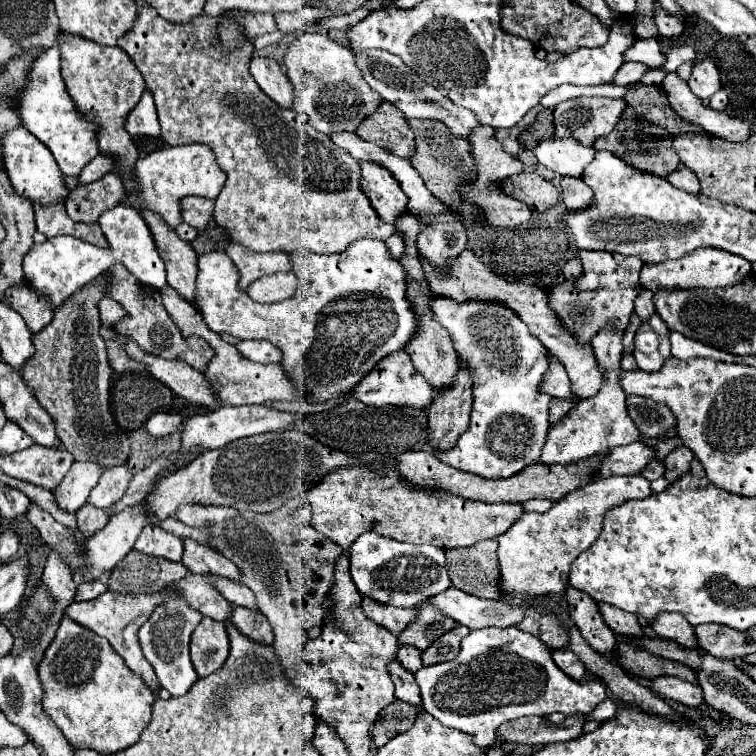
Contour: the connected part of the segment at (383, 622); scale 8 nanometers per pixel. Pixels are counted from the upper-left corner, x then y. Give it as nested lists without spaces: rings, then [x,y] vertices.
[[[362,598],[362,608],[366,612],[368,618],[372,618],[374,622],[378,622],[380,626],[384,626],[386,630],[390,630],[392,634],[400,634],[408,622],[412,622],[416,618],[416,608],[388,608],[384,604],[378,604],[372,598]]]

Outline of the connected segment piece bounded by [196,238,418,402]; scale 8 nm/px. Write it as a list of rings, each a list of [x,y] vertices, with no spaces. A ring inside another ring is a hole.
[[[364,238],[352,242],[344,252],[336,254],[316,254],[301,250],[290,254],[293,272],[300,284],[294,296],[274,304],[256,304],[250,296],[238,288],[238,270],[228,260],[224,252],[208,252],[198,260],[198,280],[196,280],[196,309],[200,310],[206,326],[218,334],[228,332],[236,338],[264,338],[282,350],[282,366],[288,376],[308,388],[306,396],[312,402],[326,402],[330,398],[348,396],[354,388],[384,356],[402,350],[412,334],[416,332],[416,316],[412,312],[410,300],[406,298],[404,270],[398,260],[392,260],[388,248],[380,240]],[[316,336],[316,362],[312,354]]]

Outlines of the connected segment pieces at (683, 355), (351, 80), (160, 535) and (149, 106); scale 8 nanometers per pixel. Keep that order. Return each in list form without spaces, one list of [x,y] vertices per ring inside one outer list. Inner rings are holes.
[[[678,332],[670,334],[670,342],[672,342],[672,356],[676,356],[680,360],[688,360],[694,356],[706,356],[706,358],[714,358],[714,360],[722,360],[722,362],[740,364],[740,356],[734,356],[730,352],[706,346],[702,342],[696,342],[696,340],[690,340]]]
[[[302,34],[296,38],[284,56],[284,66],[296,94],[294,110],[306,112],[312,126],[324,134],[336,130],[356,132],[358,124],[382,104],[382,98],[366,84],[356,68],[352,50],[324,34]]]
[[[146,526],[144,532],[140,532],[134,544],[134,550],[144,552],[148,556],[158,556],[158,558],[166,558],[172,562],[180,562],[184,544],[178,536],[170,536],[168,532],[162,532],[156,526]]]
[[[144,92],[136,108],[128,114],[126,130],[130,136],[160,136],[160,124],[150,92]]]

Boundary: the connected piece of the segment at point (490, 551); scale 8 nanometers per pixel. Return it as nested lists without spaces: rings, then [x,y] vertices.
[[[488,540],[468,548],[446,552],[446,568],[452,584],[478,598],[500,598],[500,568],[496,556],[498,542]]]

